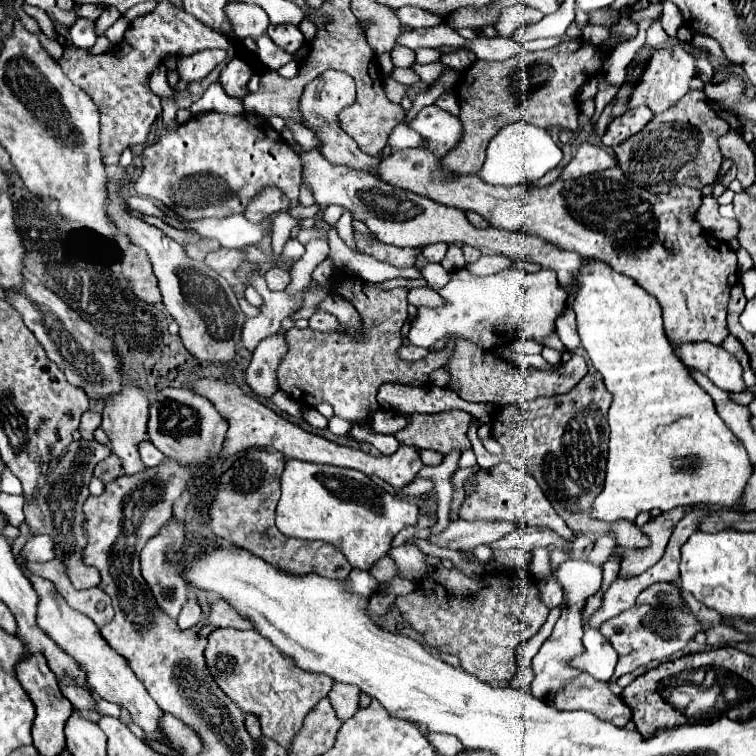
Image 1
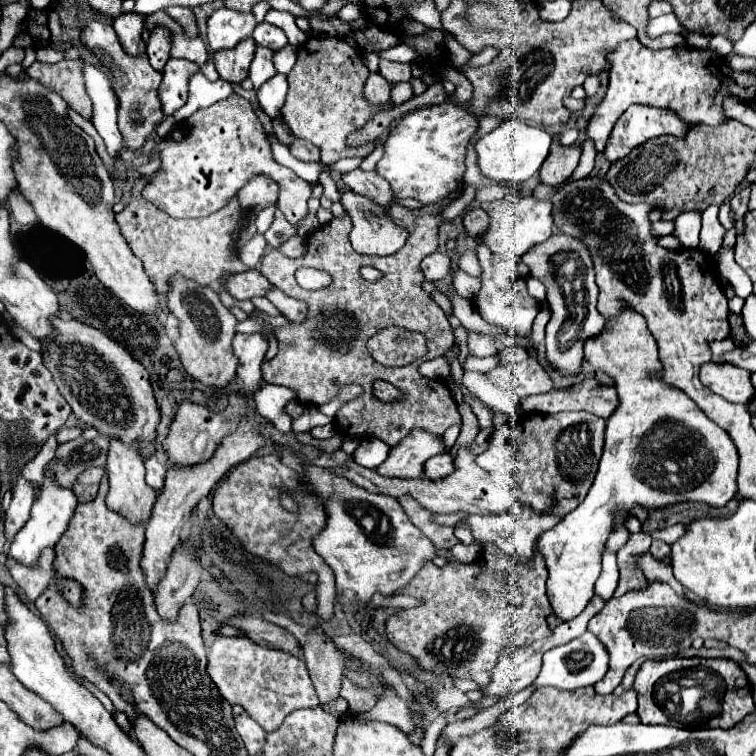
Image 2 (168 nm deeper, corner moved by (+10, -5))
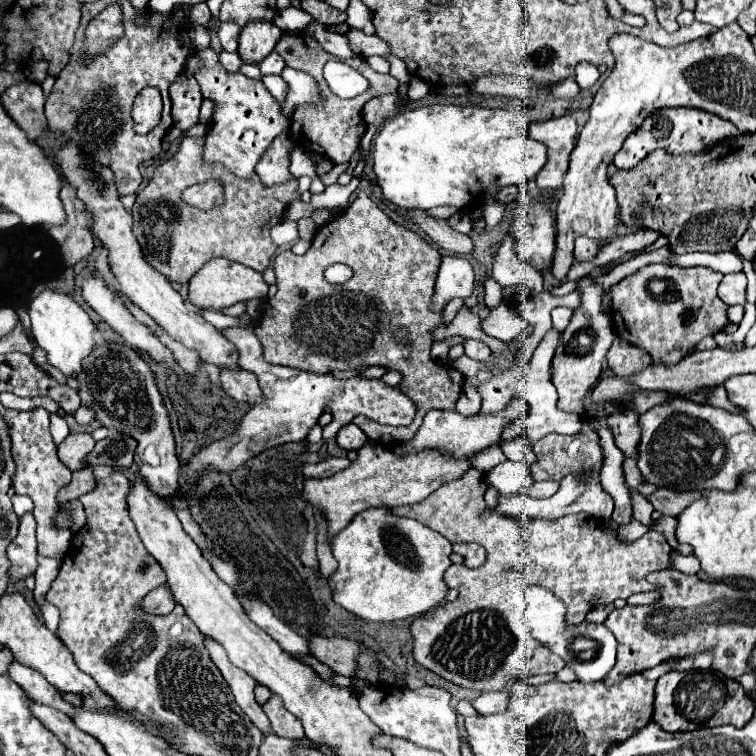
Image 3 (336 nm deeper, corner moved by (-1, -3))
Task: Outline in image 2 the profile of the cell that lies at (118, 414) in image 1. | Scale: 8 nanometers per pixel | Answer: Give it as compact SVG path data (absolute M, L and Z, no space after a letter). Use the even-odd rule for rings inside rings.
M109 437L109 453L107 453L107 475L109 475L109 495L107 505L109 509L125 515L131 523L147 523L151 517L151 507L155 503L155 491L145 483L145 465L141 457L141 449L137 445L123 445L115 437Z

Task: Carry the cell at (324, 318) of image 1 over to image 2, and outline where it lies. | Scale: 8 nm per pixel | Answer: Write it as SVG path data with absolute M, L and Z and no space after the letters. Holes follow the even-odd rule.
M273 287L267 295L267 299L291 321L295 323L303 323L307 321L307 307L305 307L305 301L299 301L299 299L293 299L289 295L285 295L283 291L279 291L277 287Z

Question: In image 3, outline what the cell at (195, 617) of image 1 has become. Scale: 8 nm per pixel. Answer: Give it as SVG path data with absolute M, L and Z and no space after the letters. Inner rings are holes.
M160 585L140 601L140 607L150 615L168 615L176 607L176 603L168 591L168 585Z

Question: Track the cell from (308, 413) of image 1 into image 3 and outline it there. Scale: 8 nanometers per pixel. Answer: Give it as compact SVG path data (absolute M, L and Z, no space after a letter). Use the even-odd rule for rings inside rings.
M350 423L350 425L346 425L346 427L340 429L336 441L346 451L352 451L352 449L358 451L364 443L368 443L368 437L364 435L364 431L360 427L356 427L354 423Z

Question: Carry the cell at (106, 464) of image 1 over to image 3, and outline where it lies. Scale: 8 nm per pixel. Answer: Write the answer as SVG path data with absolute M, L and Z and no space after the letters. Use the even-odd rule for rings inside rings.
M86 467L86 469L76 471L76 473L72 475L72 481L58 491L56 501L58 501L58 503L68 503L68 501L78 499L78 497L82 497L84 493L92 491L94 487L96 487L96 479L94 479L94 473L92 473L92 467Z

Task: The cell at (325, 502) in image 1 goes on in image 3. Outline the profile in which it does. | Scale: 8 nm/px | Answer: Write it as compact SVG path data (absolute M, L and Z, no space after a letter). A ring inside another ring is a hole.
M388 507L366 509L358 513L350 525L340 531L340 539L332 539L332 553L338 561L336 571L328 577L332 599L346 611L366 621L392 623L400 619L420 617L422 613L438 607L448 593L444 571L450 567L448 557L452 553L452 543L418 521L396 517Z

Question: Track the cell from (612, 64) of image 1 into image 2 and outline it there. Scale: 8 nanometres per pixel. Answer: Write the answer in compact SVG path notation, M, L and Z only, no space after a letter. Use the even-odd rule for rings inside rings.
M673 13L661 15L657 19L649 19L649 23L647 23L647 33L651 37L659 37L659 35L669 33L669 31L671 33L681 33L683 31L683 27L679 25L679 21L677 21L677 17Z

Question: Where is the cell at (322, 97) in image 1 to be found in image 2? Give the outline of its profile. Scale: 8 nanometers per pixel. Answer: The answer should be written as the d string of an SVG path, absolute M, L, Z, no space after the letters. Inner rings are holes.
M355 169L355 171L343 173L341 179L351 191L367 195L373 201L377 201L379 205L389 205L393 199L393 191L389 189L389 183L385 179L381 179L377 171Z

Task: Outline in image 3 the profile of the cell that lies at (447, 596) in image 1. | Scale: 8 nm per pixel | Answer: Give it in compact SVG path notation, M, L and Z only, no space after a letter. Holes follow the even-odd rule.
M470 469L464 477L444 483L438 491L434 491L428 499L416 505L402 505L392 509L394 515L402 515L414 521L424 523L426 527L442 533L450 542L480 543L486 549L486 563L478 569L468 569L466 565L450 565L444 579L448 587L460 587L460 595L452 603L444 603L420 617L412 623L414 635L414 659L434 671L436 675L476 691L500 691L508 681L514 679L530 679L542 673L556 673L564 667L564 661L558 655L552 655L546 647L542 647L533 639L525 621L519 617L528 617L526 589L536 583L550 591L554 591L568 607L568 621L580 623L586 619L586 613L594 605L614 603L616 599L628 599L634 593L644 591L644 577L658 569L670 569L672 547L666 543L660 531L646 531L640 539L632 543L620 543L618 535L608 535L600 519L592 515L568 515L556 521L548 519L508 519L500 515L496 509L488 509L484 501L484 475L478 469Z

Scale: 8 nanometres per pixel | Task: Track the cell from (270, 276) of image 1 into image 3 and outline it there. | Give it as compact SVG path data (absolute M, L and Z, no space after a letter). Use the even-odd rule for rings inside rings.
M212 259L208 261L188 283L188 299L190 303L202 311L202 309L224 309L240 301L248 299L264 299L268 295L268 283L262 279L260 273L256 273L250 267L244 267L240 263L232 263L228 259Z

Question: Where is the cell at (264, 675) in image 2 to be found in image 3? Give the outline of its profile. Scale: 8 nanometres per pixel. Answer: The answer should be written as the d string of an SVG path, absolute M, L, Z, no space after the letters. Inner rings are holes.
M272 695L264 705L262 711L268 715L272 731L280 737L290 737L290 739L298 739L304 737L304 727L300 723L300 719L296 719L296 715L292 715L290 711L286 711L286 707L282 705L282 699L278 695Z

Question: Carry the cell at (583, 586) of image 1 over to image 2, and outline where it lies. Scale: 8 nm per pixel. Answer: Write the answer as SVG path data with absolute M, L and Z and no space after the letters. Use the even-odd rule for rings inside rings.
M623 307L617 315L605 319L605 329L597 337L585 341L585 361L593 369L601 369L615 381L619 405L605 421L605 445L599 461L597 477L573 513L567 513L553 529L545 531L537 539L537 549L545 559L549 579L546 581L547 597L553 605L553 613L561 621L577 617L595 595L595 581L601 575L601 555L603 547L613 533L615 513L623 513L625 519L631 517L635 505L647 511L663 509L675 503L707 503L711 507L723 507L737 493L737 449L727 431L713 423L695 401L685 397L685 393L673 389L669 383L661 381L661 361L657 355L657 343L647 329L647 321L633 311Z

